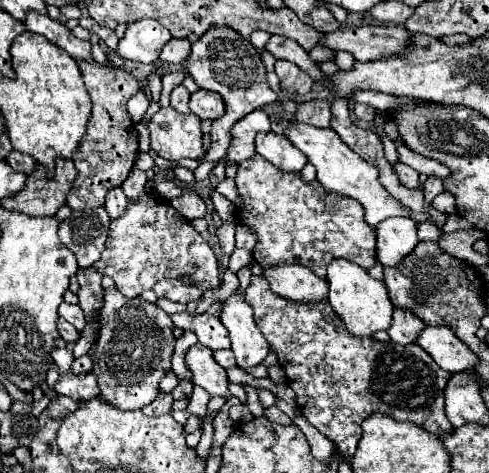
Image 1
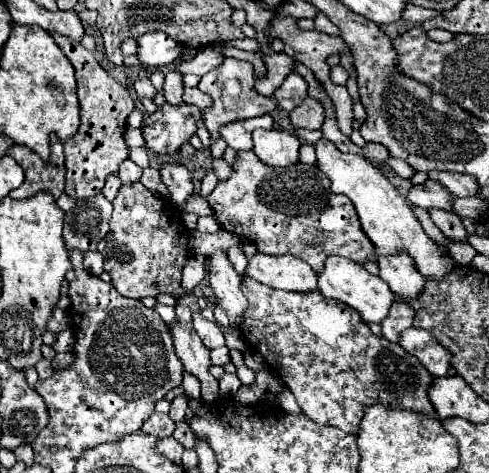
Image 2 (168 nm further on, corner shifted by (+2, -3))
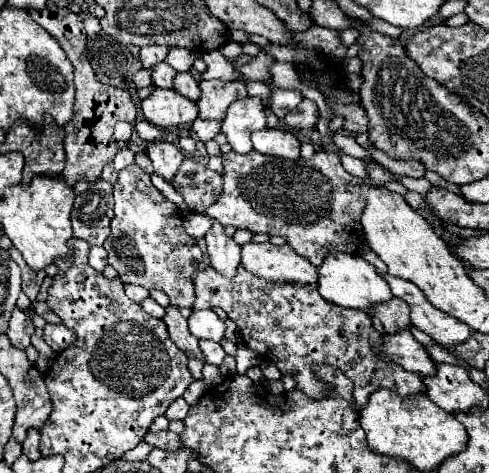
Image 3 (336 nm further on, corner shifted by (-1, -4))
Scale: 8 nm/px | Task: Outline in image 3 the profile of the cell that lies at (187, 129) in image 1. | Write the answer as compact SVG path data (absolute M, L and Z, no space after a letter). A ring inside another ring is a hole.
M157 88L141 106L145 120L161 130L173 130L185 124L193 124L199 116L195 102L177 94L175 90Z

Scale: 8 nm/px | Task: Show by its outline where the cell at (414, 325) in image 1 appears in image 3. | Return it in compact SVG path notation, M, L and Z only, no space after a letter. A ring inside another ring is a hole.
M393 298L387 304L379 304L373 312L375 312L373 316L377 316L383 322L385 334L395 334L395 332L405 330L405 328L411 326L409 306L399 298Z

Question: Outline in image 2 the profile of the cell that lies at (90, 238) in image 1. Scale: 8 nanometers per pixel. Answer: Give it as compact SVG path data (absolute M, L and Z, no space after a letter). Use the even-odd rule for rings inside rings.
M102 195L76 201L76 207L66 213L64 219L64 239L68 249L96 251L98 241L108 233L108 221L112 213L112 203Z

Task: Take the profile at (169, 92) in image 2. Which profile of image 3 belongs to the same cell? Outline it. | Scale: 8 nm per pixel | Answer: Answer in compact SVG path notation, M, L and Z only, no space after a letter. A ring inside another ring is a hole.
M159 62L151 68L151 78L153 78L153 84L159 86L159 88L167 88L167 90L173 90L173 78L175 78L175 70L165 64L165 62Z

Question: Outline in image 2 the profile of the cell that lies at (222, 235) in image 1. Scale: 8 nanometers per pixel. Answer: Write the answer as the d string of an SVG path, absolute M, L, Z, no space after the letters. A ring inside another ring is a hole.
M208 215L208 217L198 217L198 223L196 223L198 231L202 233L216 233L220 229L220 225L216 223L214 215Z

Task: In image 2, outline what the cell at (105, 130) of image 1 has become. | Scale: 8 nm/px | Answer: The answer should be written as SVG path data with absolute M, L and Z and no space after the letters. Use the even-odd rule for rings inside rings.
M50 33L64 55L76 69L78 99L80 99L80 127L76 135L64 141L66 157L66 193L74 199L88 199L98 195L104 187L106 175L118 173L120 163L128 157L128 147L122 137L126 129L126 119L134 111L134 101L126 87L114 81L94 59L94 53L84 49L80 41L72 41L64 35Z

